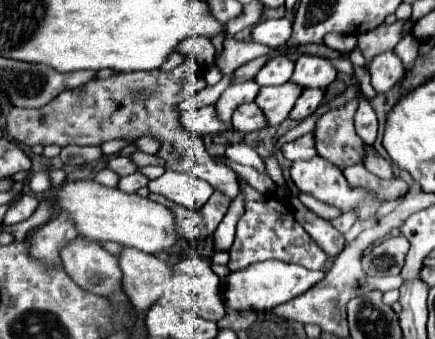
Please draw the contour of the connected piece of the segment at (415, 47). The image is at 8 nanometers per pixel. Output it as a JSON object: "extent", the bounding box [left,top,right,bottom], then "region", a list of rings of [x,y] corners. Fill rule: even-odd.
{"extent":[393,36,419,66],"region":[[[405,36],[405,38],[393,48],[393,52],[401,58],[403,66],[411,66],[413,60],[417,58],[417,54],[419,54],[419,42],[417,42],[413,36]]]}

